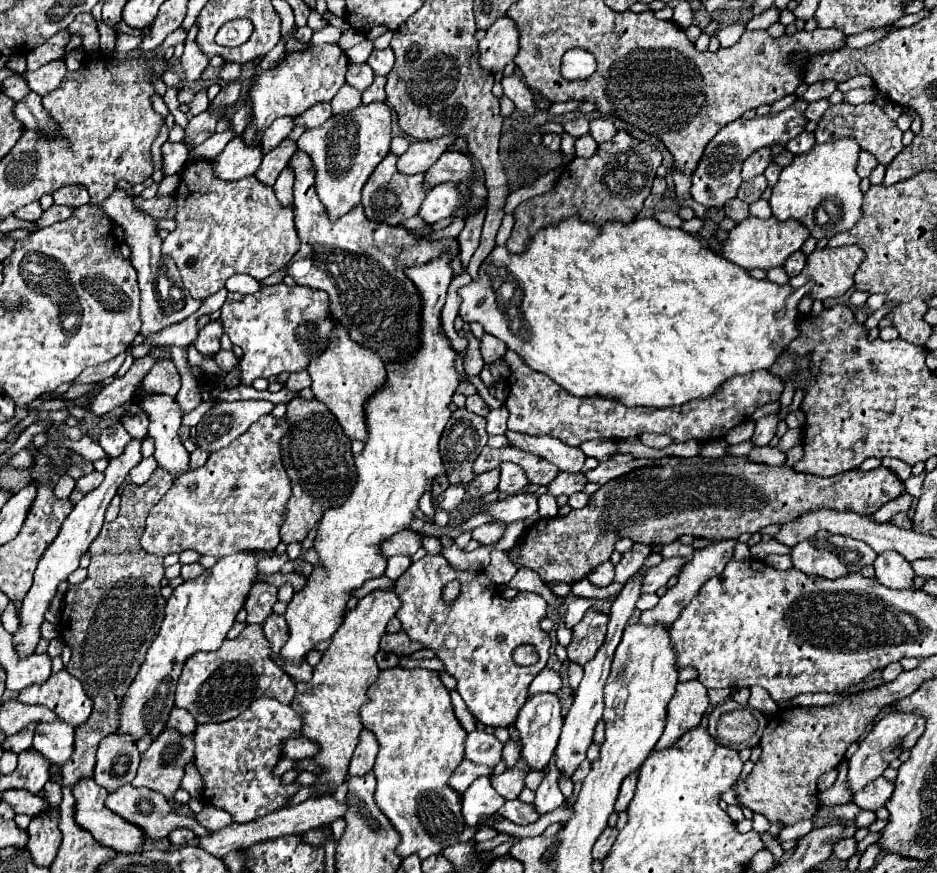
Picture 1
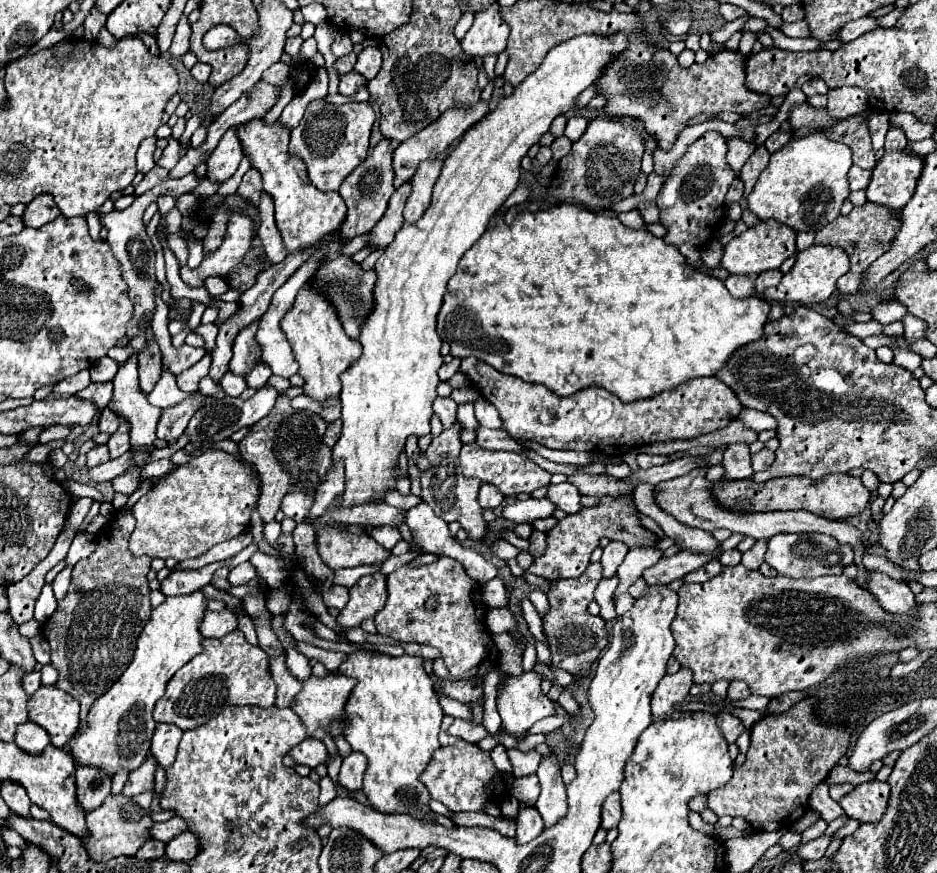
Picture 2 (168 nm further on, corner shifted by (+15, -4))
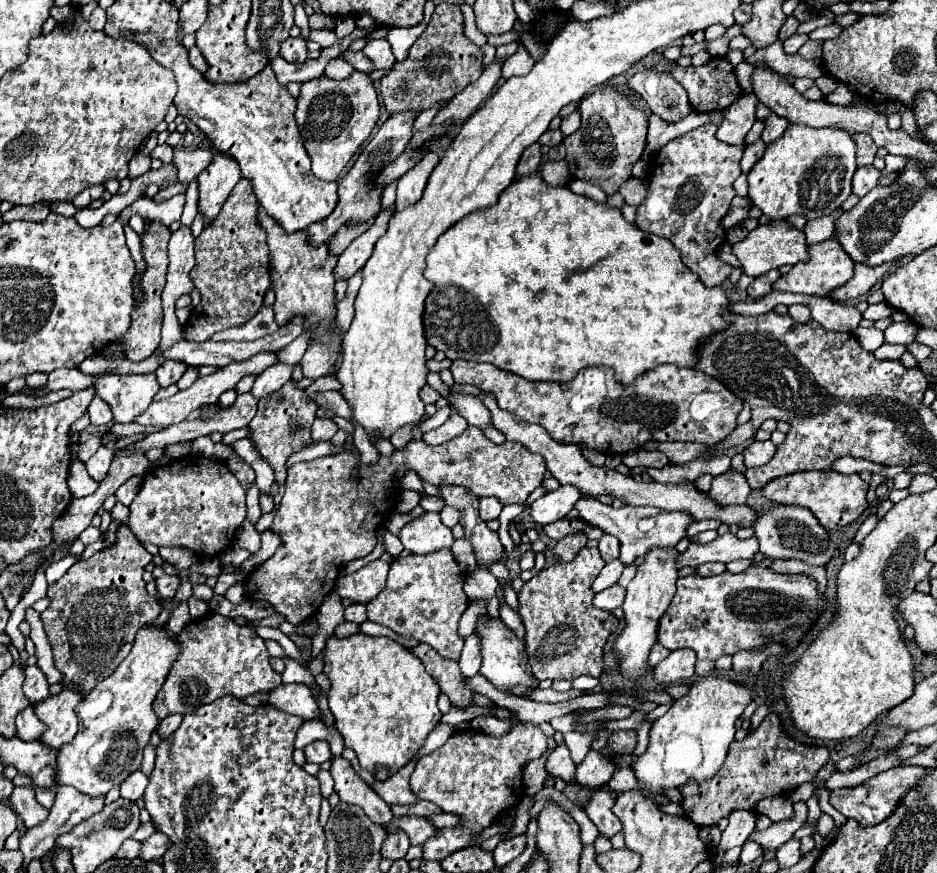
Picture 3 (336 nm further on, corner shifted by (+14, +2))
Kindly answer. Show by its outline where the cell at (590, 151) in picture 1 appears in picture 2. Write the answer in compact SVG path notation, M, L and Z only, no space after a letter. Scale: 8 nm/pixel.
M556 137L554 139L554 143L550 145L550 149L552 149L552 157L556 159L556 161L560 161L564 155L568 155L570 153L570 147L572 147L572 141L568 139L568 137Z

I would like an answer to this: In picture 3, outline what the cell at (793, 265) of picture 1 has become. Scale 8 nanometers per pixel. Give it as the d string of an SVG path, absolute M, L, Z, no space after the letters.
M773 269L773 271L757 277L757 279L747 287L747 293L749 293L751 297L765 297L767 293L771 293L771 283L777 281L779 277L781 277L781 273L779 273L777 269Z

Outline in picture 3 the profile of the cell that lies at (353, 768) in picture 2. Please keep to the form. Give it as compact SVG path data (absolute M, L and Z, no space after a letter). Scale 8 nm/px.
M343 757L333 759L333 765L329 771L335 779L335 793L341 797L341 801L349 805L359 805L365 811L365 815L379 825L385 825L391 821L393 817L391 807L373 791L373 787L369 787L357 775L357 771L347 759Z

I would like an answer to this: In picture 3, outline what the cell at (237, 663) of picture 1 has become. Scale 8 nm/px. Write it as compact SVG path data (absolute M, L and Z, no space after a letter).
M209 613L191 621L177 639L183 643L183 651L173 663L163 689L157 693L153 709L159 719L179 713L187 715L201 705L213 703L223 695L245 699L255 693L273 691L281 685L281 673L269 665L269 653L263 639L251 629L241 627L233 619Z

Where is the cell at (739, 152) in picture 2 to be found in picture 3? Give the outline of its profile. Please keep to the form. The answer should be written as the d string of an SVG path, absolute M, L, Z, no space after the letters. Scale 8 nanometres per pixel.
M745 93L735 105L725 109L723 111L725 121L719 125L717 139L721 139L727 145L743 147L745 145L745 135L749 133L749 129L757 121L755 119L755 107L757 105L759 105L757 95Z

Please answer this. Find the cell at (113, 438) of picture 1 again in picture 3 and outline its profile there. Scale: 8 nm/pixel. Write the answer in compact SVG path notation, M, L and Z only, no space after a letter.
M101 445L101 447L97 449L97 453L95 453L87 463L85 463L89 475L91 475L95 481L105 479L107 469L109 469L109 465L111 465L111 461L113 461L113 453L115 453L113 449Z

